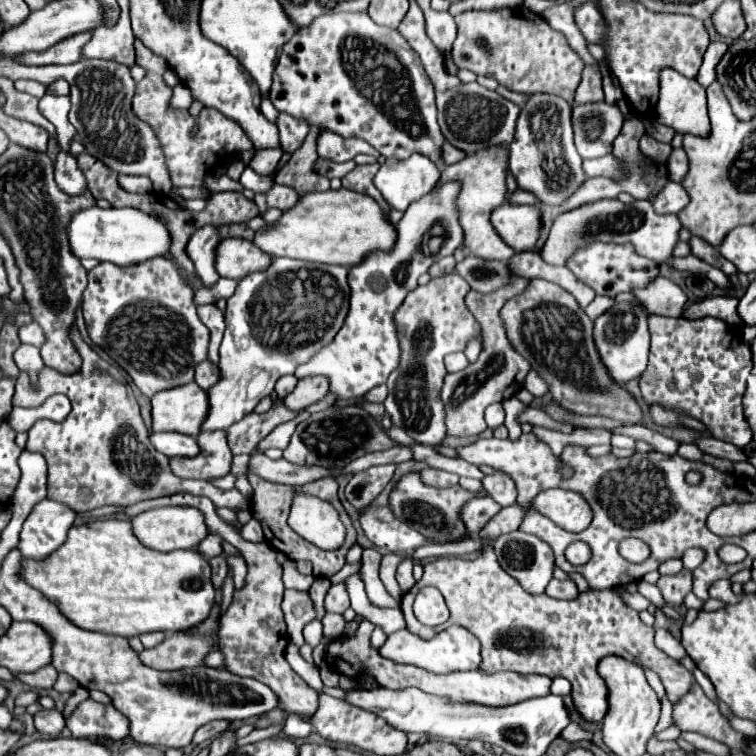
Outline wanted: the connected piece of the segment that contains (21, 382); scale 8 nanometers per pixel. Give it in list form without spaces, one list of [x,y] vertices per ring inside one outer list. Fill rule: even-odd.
[[[76,327],[72,331],[72,341],[84,359],[78,373],[62,375],[44,367],[38,373],[38,389],[30,389],[28,373],[20,371],[12,399],[12,403],[20,407],[38,407],[46,401],[46,397],[64,393],[72,403],[72,411],[64,423],[44,419],[34,423],[28,431],[26,449],[42,453],[48,463],[48,499],[64,503],[76,513],[84,513],[104,505],[134,505],[144,499],[184,491],[204,495],[216,507],[228,507],[232,511],[242,511],[248,507],[248,499],[238,489],[220,491],[208,481],[190,481],[172,475],[168,457],[158,453],[148,439],[150,433],[140,417],[140,407],[130,385],[118,383],[124,381],[120,371],[100,359],[82,341]]]

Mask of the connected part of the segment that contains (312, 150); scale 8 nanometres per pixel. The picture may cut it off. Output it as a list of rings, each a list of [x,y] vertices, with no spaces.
[[[314,127],[310,131],[310,135],[306,137],[304,145],[292,153],[290,161],[276,175],[278,185],[288,185],[288,187],[300,191],[298,199],[312,191],[328,191],[330,189],[330,181],[324,177],[316,177],[316,173],[314,173],[312,161],[316,161],[316,157],[318,157],[318,153],[316,153],[318,133],[320,133],[320,129]]]

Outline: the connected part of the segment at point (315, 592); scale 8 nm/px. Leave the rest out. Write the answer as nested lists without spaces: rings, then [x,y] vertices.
[[[318,577],[308,591],[308,593],[310,593],[310,597],[312,597],[312,601],[314,601],[314,605],[316,605],[318,619],[322,619],[325,615],[325,608],[322,603],[324,603],[324,598],[329,588],[330,581],[328,579]]]

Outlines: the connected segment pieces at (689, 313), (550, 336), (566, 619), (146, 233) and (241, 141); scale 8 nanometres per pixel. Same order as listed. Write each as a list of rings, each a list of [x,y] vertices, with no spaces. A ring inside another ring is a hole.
[[[706,297],[698,303],[692,303],[686,311],[686,319],[702,319],[702,317],[716,317],[722,319],[730,329],[738,329],[738,323],[742,325],[738,313],[736,313],[738,299],[734,297]]]
[[[532,279],[528,289],[512,299],[512,309],[502,309],[500,317],[504,319],[504,329],[508,329],[508,341],[546,381],[548,391],[558,405],[578,415],[602,415],[626,425],[642,423],[642,409],[636,397],[618,383],[612,383],[608,371],[604,371],[604,365],[600,363],[592,339],[594,321],[560,285]]]
[[[512,581],[512,595],[516,595],[516,601],[518,601],[518,595],[522,597],[520,605],[512,603],[512,635],[476,635],[482,643],[482,665],[478,669],[484,671],[486,675],[500,673],[500,671],[562,675],[572,683],[574,705],[586,721],[602,721],[608,711],[608,701],[606,701],[608,689],[596,671],[598,661],[606,655],[622,655],[624,659],[630,659],[630,661],[638,663],[640,667],[652,667],[660,675],[664,689],[672,703],[676,703],[694,683],[692,673],[688,673],[682,665],[678,665],[678,661],[674,661],[672,657],[668,657],[654,645],[654,627],[644,625],[640,621],[638,613],[634,609],[626,607],[612,589],[604,589],[604,591],[590,589],[586,593],[580,593],[572,601],[560,601],[560,599],[552,599],[544,593],[530,595],[522,589],[522,585],[518,581]]]
[[[90,207],[78,211],[68,225],[70,249],[76,257],[108,261],[120,267],[128,267],[132,263],[144,263],[154,257],[164,257],[170,251],[172,237],[166,225],[140,209],[100,209]]]
[[[140,39],[134,41],[134,49],[136,49],[136,63],[148,71],[144,81],[136,85],[134,113],[156,129],[158,139],[166,153],[166,165],[170,169],[172,183],[176,187],[202,185],[204,175],[208,173],[208,167],[216,167],[216,163],[222,165],[226,159],[232,157],[232,153],[236,157],[240,151],[252,149],[252,141],[248,139],[244,129],[234,119],[220,115],[220,111],[212,111],[204,107],[200,117],[194,119],[188,111],[172,109],[170,107],[172,89],[162,79],[162,73],[168,69],[168,65],[158,55],[152,55],[152,51],[148,51]],[[194,125],[198,125],[198,133],[192,133]]]

